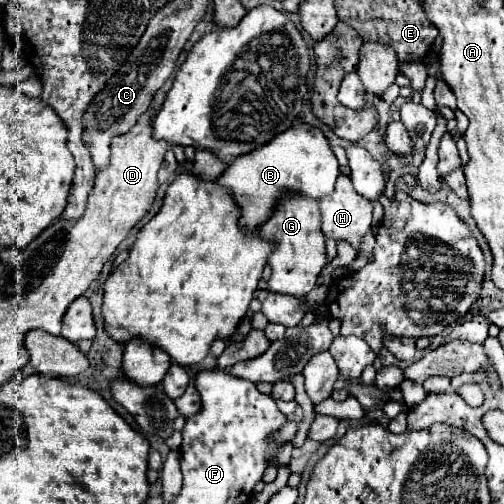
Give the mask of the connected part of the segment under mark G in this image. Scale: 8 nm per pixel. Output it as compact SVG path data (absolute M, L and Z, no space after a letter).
M284 195L274 207L270 219L260 227L260 235L264 239L274 239L278 247L268 257L268 265L272 267L272 277L266 290L256 290L254 298L264 301L271 292L288 293L294 297L302 297L310 293L316 285L316 279L326 263L326 247L322 235L322 215L318 211L318 201L304 195Z

